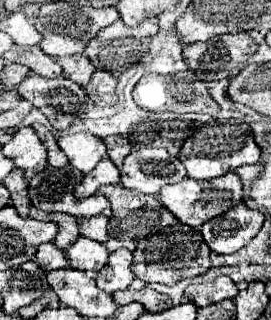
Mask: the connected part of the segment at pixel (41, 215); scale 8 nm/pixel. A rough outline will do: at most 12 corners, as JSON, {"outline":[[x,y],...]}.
{"outline":[[31,209],[31,218],[59,223],[57,247],[67,249],[79,235],[79,221],[67,213]]}

